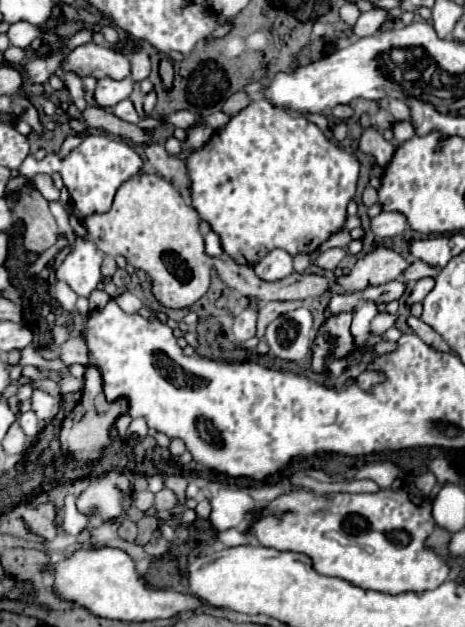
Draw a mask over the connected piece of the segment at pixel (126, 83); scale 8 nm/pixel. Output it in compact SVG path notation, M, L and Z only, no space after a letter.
M102 78L96 84L96 92L94 98L98 102L98 106L102 108L112 108L118 102L126 100L132 94L132 78L124 78L124 80L112 80L112 78Z

